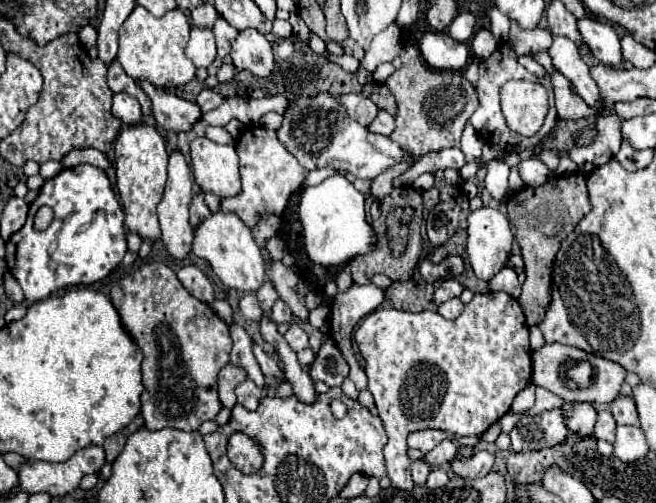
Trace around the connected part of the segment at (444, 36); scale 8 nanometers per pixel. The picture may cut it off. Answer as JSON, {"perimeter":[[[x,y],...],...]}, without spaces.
{"perimeter":[[[428,31],[425,39],[421,39],[421,47],[430,47],[420,51],[425,62],[431,66],[431,68],[437,68],[437,70],[461,70],[467,66],[467,60],[469,60],[469,50],[463,42],[457,42],[453,40],[446,32],[432,32]]]}

